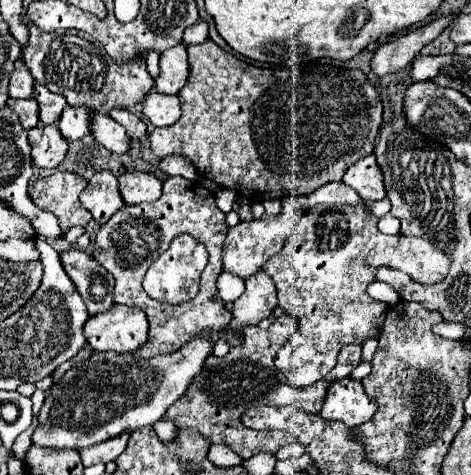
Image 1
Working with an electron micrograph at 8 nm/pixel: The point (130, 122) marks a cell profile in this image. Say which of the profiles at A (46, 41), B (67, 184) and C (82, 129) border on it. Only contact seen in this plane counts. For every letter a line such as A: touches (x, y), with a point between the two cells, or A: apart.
A: touches (118, 107)
B: apart
C: apart

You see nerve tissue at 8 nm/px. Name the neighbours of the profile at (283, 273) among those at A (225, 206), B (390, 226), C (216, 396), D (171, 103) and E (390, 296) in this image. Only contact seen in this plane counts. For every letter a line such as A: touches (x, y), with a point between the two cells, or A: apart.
A: apart
B: touches (382, 231)
C: touches (288, 340)
D: apart
E: touches (373, 297)

